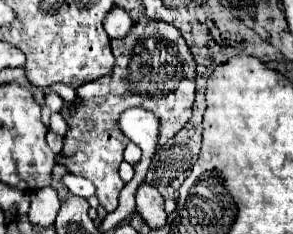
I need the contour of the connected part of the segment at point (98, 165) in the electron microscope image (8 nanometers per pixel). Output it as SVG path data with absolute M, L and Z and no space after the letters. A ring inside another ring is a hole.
M136 20L128 36L122 40L110 40L110 48L116 60L112 74L76 88L76 100L72 104L64 102L60 112L68 112L68 116L64 116L68 132L64 136L64 148L56 154L56 164L64 166L74 176L92 180L96 186L96 198L108 212L116 210L118 194L124 188L124 182L118 176L118 166L122 162L122 152L130 142L122 140L122 132L116 126L120 114L134 106L154 112L160 122L156 144L160 150L192 118L196 80L196 62L180 30L162 20Z

